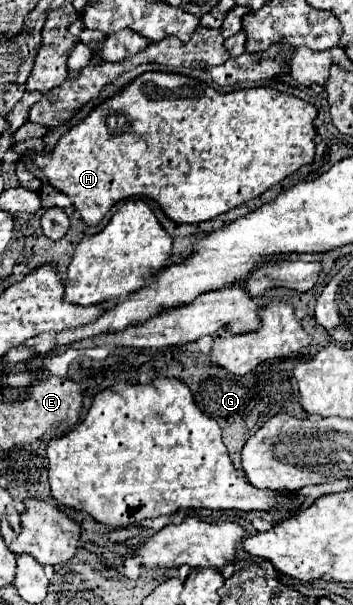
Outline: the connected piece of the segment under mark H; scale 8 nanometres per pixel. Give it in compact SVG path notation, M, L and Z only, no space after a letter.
M144 72L70 128L42 166L40 156L34 156L32 162L56 190L72 200L86 224L96 226L116 202L132 196L154 198L166 216L178 224L198 224L258 198L300 166L310 164L314 160L314 118L316 108L310 102L274 88L248 88L224 94L192 76Z

